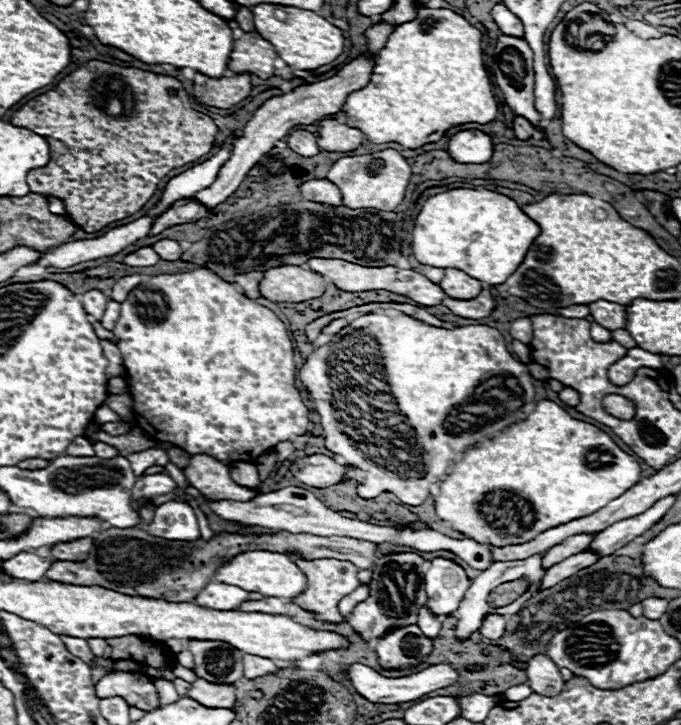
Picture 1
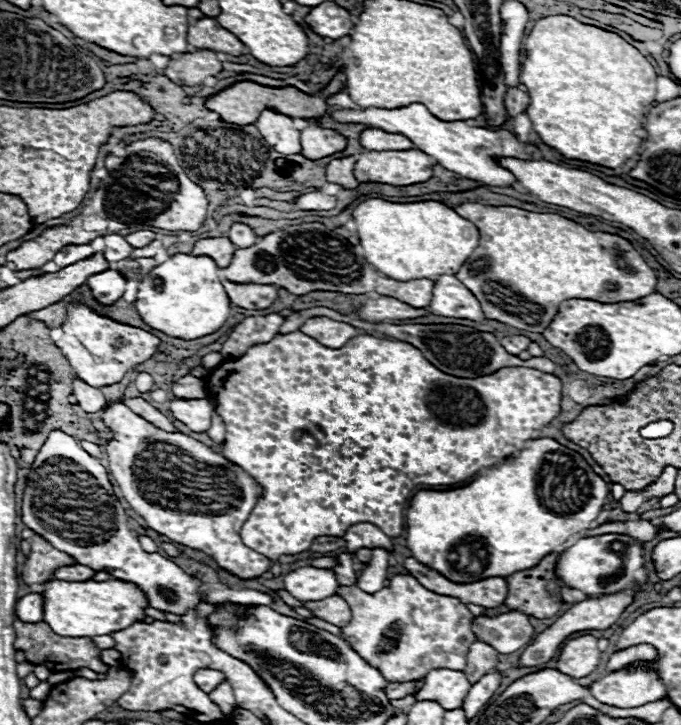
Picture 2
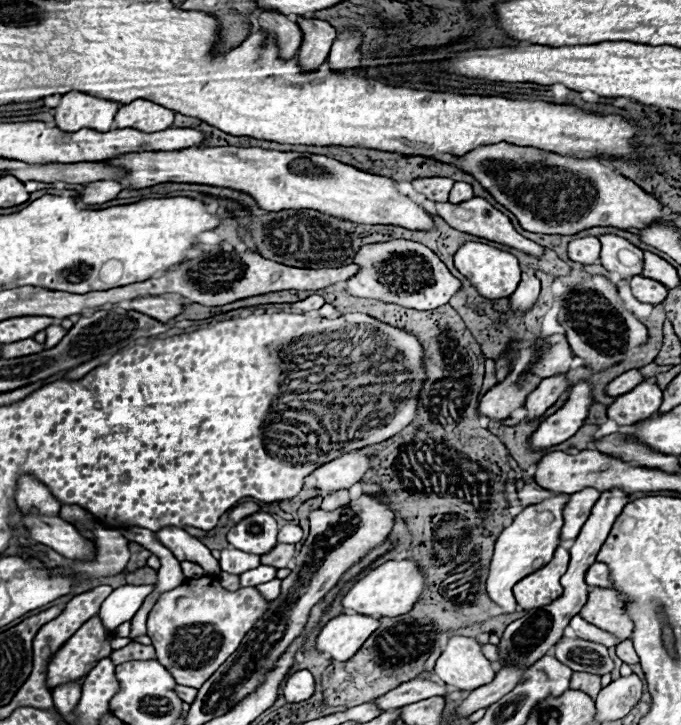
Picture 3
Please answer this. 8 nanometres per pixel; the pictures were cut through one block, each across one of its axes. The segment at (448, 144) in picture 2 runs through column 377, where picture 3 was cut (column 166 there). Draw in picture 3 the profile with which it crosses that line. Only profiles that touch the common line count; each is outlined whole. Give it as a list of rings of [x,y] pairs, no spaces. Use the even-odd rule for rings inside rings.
[[[132,100],[130,104],[124,104],[118,108],[114,118],[114,128],[136,128],[142,132],[160,132],[164,128],[170,128],[174,122],[172,110],[148,102],[148,100]]]

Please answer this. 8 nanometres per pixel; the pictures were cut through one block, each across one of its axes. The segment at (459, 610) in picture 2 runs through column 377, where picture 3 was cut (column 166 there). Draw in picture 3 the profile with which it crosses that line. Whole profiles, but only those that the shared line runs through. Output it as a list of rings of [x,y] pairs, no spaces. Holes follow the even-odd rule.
[[[194,580],[164,592],[148,614],[148,636],[156,648],[156,658],[164,664],[178,684],[200,688],[224,660],[236,652],[246,632],[260,620],[270,608],[254,586],[238,588],[234,592],[220,586],[218,580],[210,584],[194,584]]]

